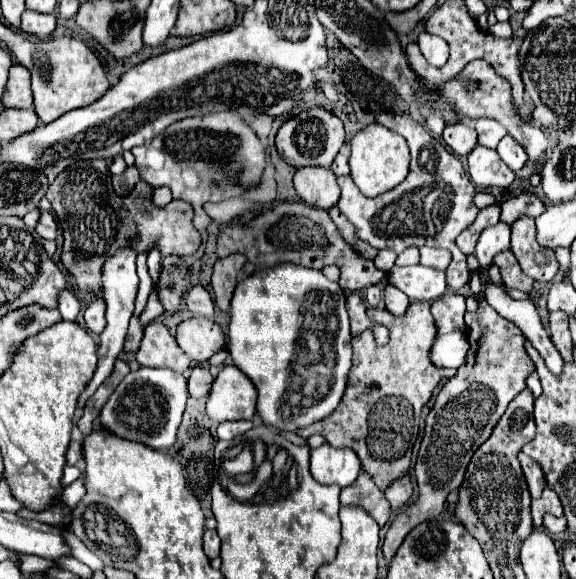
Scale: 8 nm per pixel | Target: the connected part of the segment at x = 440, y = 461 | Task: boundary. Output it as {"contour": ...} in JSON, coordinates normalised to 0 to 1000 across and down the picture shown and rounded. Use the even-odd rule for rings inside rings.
{"contour":[[[828,515],[828,522],[832,532],[825,539],[807,539],[811,580],[828,598],[821,608],[821,625],[793,636],[793,646],[769,663],[755,684],[759,691],[748,712],[741,715],[738,753],[720,801],[727,860],[720,870],[707,874],[672,915],[668,936],[661,943],[668,971],[679,971],[703,926],[724,905],[762,891],[776,853],[800,839],[821,781],[852,753],[852,743],[880,708],[884,694],[911,674],[915,653],[929,642],[929,632],[908,601],[911,584],[901,566],[891,556],[870,549],[849,525],[842,525],[839,515]]]}

